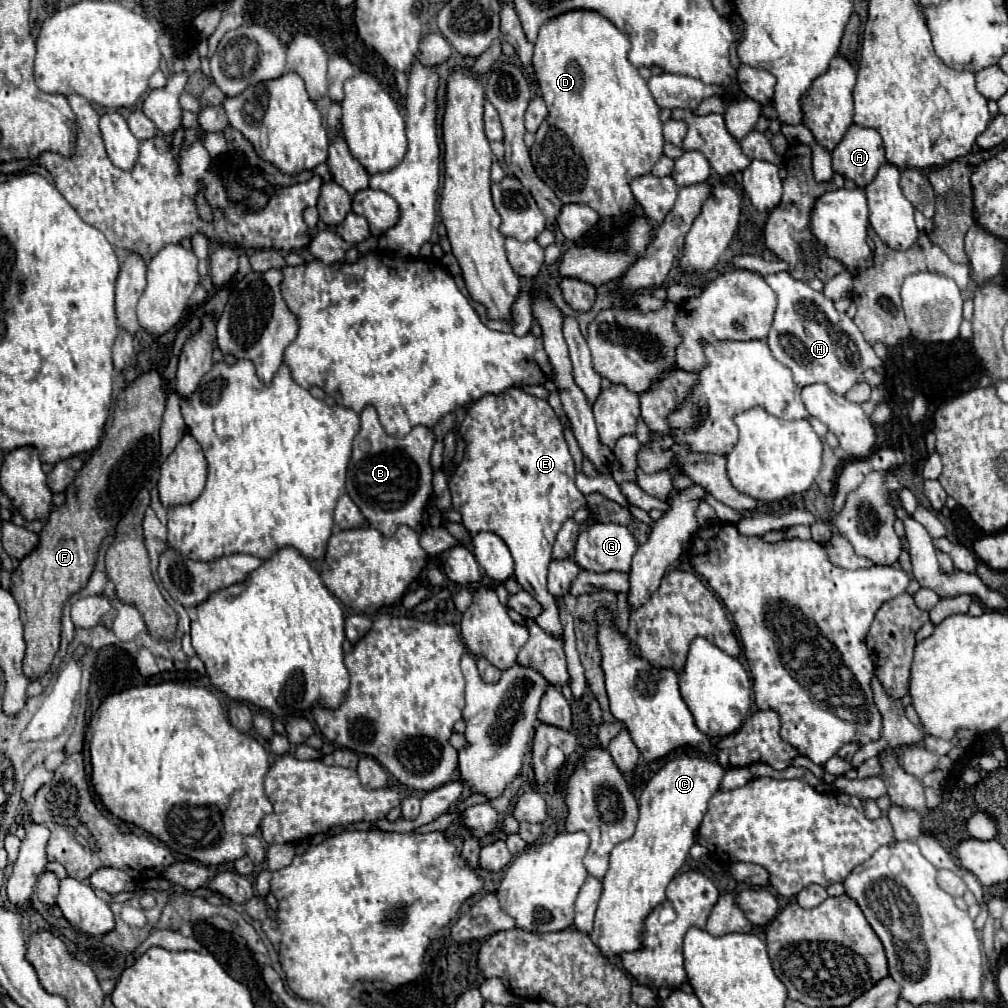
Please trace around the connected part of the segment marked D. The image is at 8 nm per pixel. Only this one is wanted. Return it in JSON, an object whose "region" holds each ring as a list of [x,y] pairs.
{"region":[[[569,10],[569,12],[563,12],[559,16],[555,16],[555,18],[549,18],[541,26],[539,36],[535,40],[533,66],[535,66],[535,72],[537,72],[539,86],[541,86],[541,96],[547,102],[547,110],[549,110],[549,118],[539,126],[539,130],[535,134],[535,146],[531,148],[531,160],[533,160],[535,172],[559,196],[559,200],[563,204],[569,204],[569,202],[589,204],[601,216],[613,216],[613,214],[623,214],[623,212],[631,210],[633,204],[635,204],[635,198],[633,198],[633,194],[629,190],[629,180],[635,178],[635,176],[649,174],[653,164],[663,154],[663,132],[661,132],[663,124],[659,120],[659,106],[655,104],[655,100],[653,100],[653,96],[651,96],[651,92],[647,88],[647,82],[641,78],[639,70],[627,60],[629,48],[631,48],[631,42],[627,38],[627,34],[621,32],[609,18],[605,18],[603,14],[593,12],[593,10]]]}

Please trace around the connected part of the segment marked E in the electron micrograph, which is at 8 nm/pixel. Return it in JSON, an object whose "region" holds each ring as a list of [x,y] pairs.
{"region":[[[515,386],[477,400],[459,430],[467,448],[449,480],[453,508],[463,514],[463,526],[471,536],[477,536],[477,532],[495,532],[507,544],[515,562],[515,580],[543,608],[535,624],[549,636],[563,640],[559,610],[547,590],[547,566],[555,534],[563,526],[563,520],[587,504],[575,486],[575,466],[563,438],[561,422],[547,400]]]}

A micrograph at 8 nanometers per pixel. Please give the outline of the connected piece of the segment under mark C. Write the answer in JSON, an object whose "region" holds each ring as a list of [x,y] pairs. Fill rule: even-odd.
{"region":[[[679,752],[647,782],[647,786],[639,798],[637,830],[629,840],[617,844],[613,848],[611,864],[603,878],[603,894],[599,900],[599,908],[597,908],[595,924],[593,924],[593,932],[591,932],[591,940],[597,944],[597,948],[603,952],[603,956],[611,958],[611,956],[619,956],[621,952],[631,952],[635,948],[641,948],[639,932],[643,928],[643,918],[655,906],[665,902],[665,898],[667,898],[665,890],[667,890],[669,882],[673,880],[673,876],[677,874],[677,870],[683,866],[683,862],[689,854],[689,848],[695,844],[699,824],[707,812],[707,804],[709,804],[711,796],[721,788],[723,774],[725,774],[725,770],[717,762],[713,762],[705,756],[699,756],[699,754]]]}

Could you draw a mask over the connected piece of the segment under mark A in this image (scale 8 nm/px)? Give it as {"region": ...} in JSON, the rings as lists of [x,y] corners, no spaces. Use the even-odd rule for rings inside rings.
{"region":[[[853,124],[843,140],[831,152],[833,170],[843,178],[853,180],[859,188],[865,188],[885,164],[883,140],[877,130]]]}

